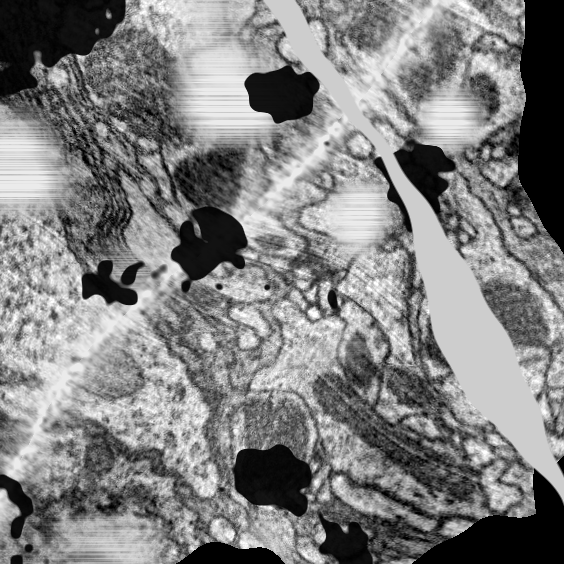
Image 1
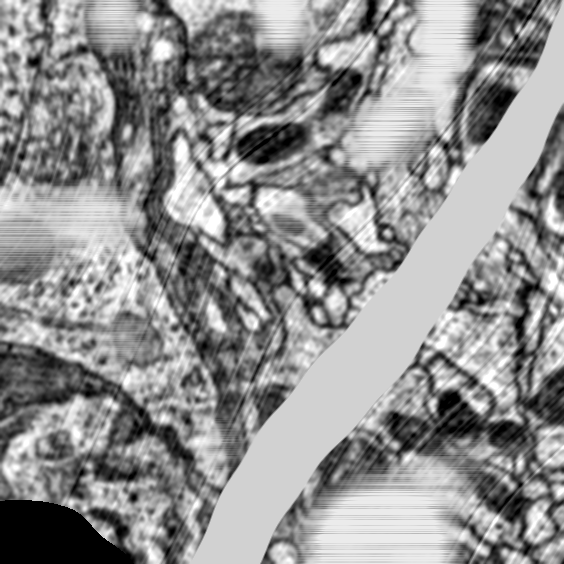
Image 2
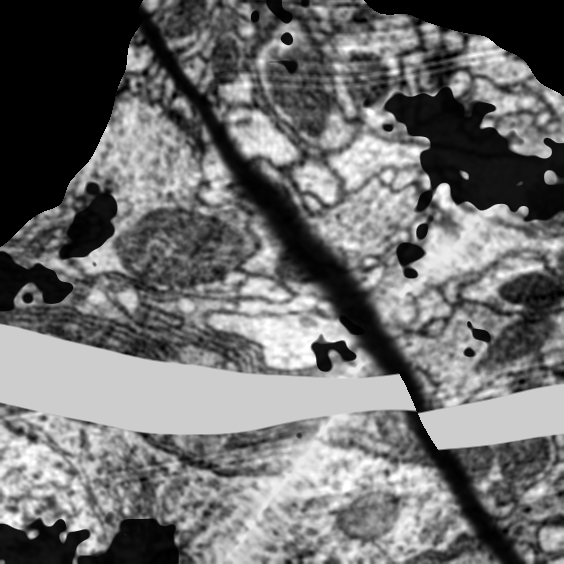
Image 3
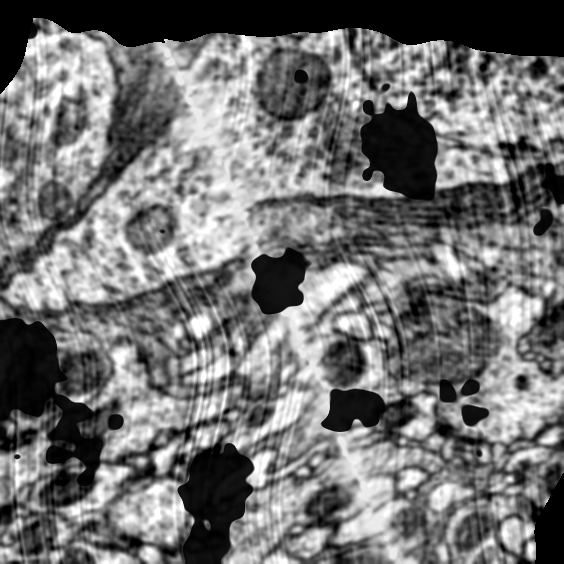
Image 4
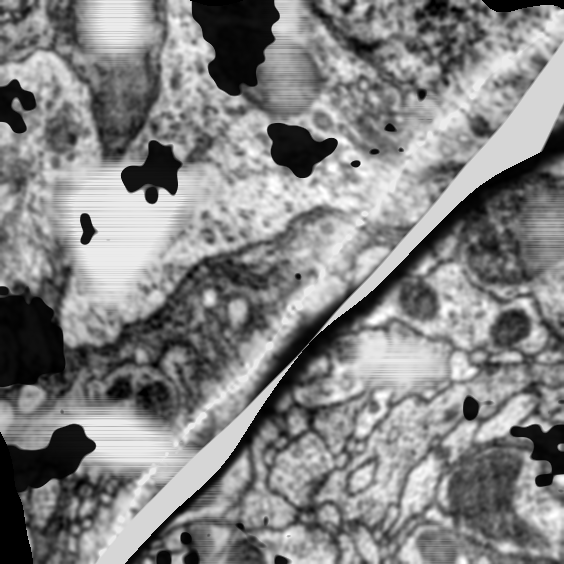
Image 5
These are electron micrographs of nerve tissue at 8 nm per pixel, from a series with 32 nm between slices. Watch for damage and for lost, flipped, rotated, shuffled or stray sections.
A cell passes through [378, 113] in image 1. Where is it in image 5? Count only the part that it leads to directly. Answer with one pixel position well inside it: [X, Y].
[517, 408]

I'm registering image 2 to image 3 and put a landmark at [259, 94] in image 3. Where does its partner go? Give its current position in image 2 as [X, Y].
[466, 76]

